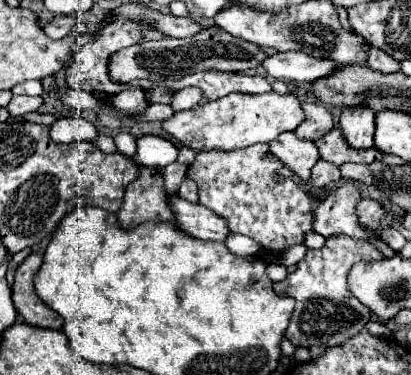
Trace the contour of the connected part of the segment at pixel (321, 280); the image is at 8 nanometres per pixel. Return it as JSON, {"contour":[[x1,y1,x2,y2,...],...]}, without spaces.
{"contour":[[335,234,327,238,325,246,319,250,309,250,307,256,297,264,297,270,289,274,283,282,275,284,275,292,281,296,291,296,295,300,295,310,291,322,285,330,295,346,339,346,359,334,369,322,371,312,347,290,347,274,355,262,379,260,383,254,375,250,369,242,353,240,347,234]]}

